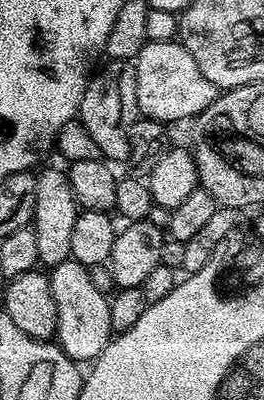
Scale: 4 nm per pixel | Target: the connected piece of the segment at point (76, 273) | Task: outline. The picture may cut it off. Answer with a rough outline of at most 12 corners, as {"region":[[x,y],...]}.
{"region":[[73,260],[50,283],[60,338],[74,361],[100,357],[112,337],[110,298]]}

